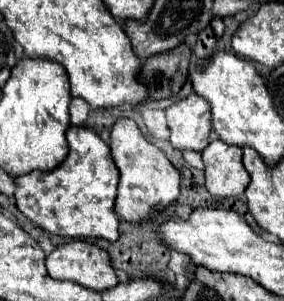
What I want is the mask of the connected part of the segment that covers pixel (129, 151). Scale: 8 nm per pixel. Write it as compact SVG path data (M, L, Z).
M119 119L115 123L115 127L111 131L109 147L111 147L113 161L121 173L115 211L123 221L127 221L131 225L141 225L141 223L149 221L151 217L155 217L155 215L151 215L155 209L161 209L161 207L167 209L169 205L173 205L179 199L179 195L181 195L179 171L171 165L171 161L163 155L163 151L159 147L155 147L141 135L141 131L133 119Z

